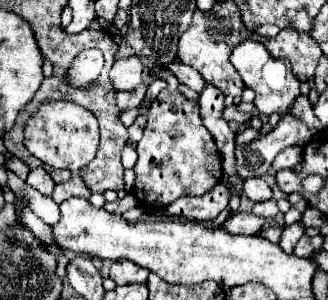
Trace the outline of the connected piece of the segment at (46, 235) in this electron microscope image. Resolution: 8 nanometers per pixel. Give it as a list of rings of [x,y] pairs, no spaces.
[[[21,207],[22,221],[45,245],[59,247],[54,241],[51,228],[38,218],[28,207]]]

